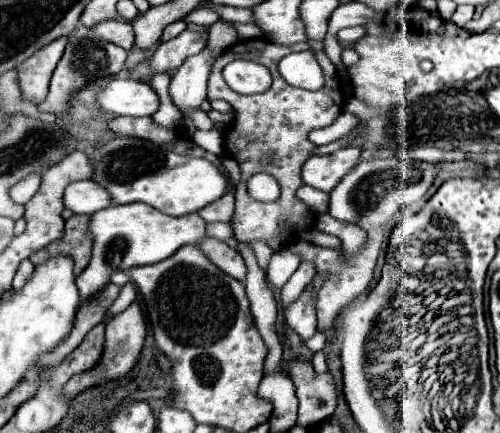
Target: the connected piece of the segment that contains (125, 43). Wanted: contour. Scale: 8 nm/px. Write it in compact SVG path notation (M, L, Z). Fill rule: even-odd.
M103 20L101 24L97 24L93 28L93 32L97 36L101 36L101 40L117 44L123 50L129 50L133 46L133 40L135 40L133 26L127 22L121 22L121 20Z

